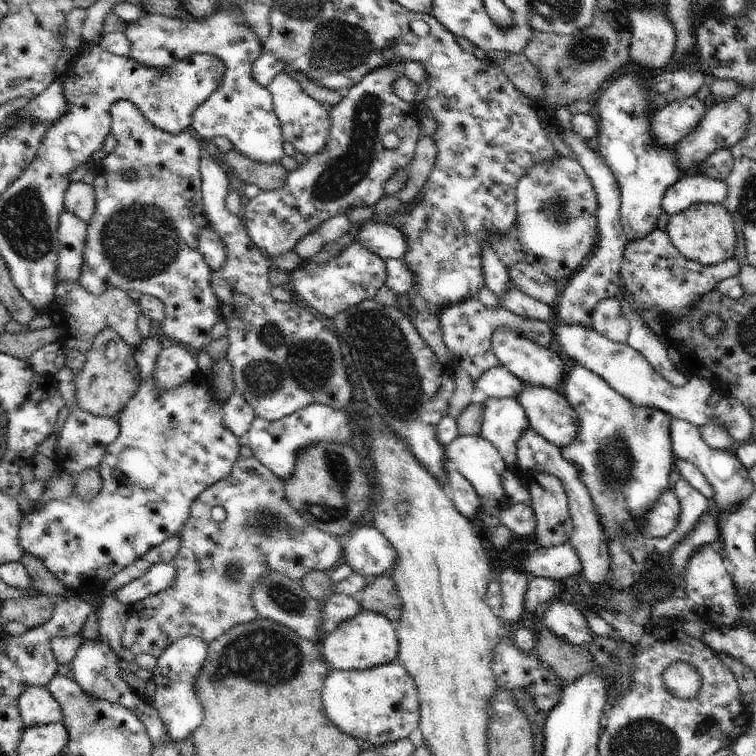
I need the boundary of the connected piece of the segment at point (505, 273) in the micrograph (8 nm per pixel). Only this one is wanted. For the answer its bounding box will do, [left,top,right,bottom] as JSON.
[481,243,511,300]

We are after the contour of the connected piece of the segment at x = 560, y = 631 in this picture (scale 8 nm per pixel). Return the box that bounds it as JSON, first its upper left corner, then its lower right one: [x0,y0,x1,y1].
[543,601,595,648]

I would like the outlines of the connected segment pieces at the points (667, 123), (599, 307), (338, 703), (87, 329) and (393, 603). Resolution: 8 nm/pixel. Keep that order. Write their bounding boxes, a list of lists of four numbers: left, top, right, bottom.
[[651,96,710,148],[592,297,631,343],[322,662,421,746],[51,281,143,378],[357,576,403,625]]

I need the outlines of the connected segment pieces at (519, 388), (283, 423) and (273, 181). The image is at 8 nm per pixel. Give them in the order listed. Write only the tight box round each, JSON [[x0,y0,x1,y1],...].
[[474,364,525,400],[247,403,357,480],[222,148,289,191]]

